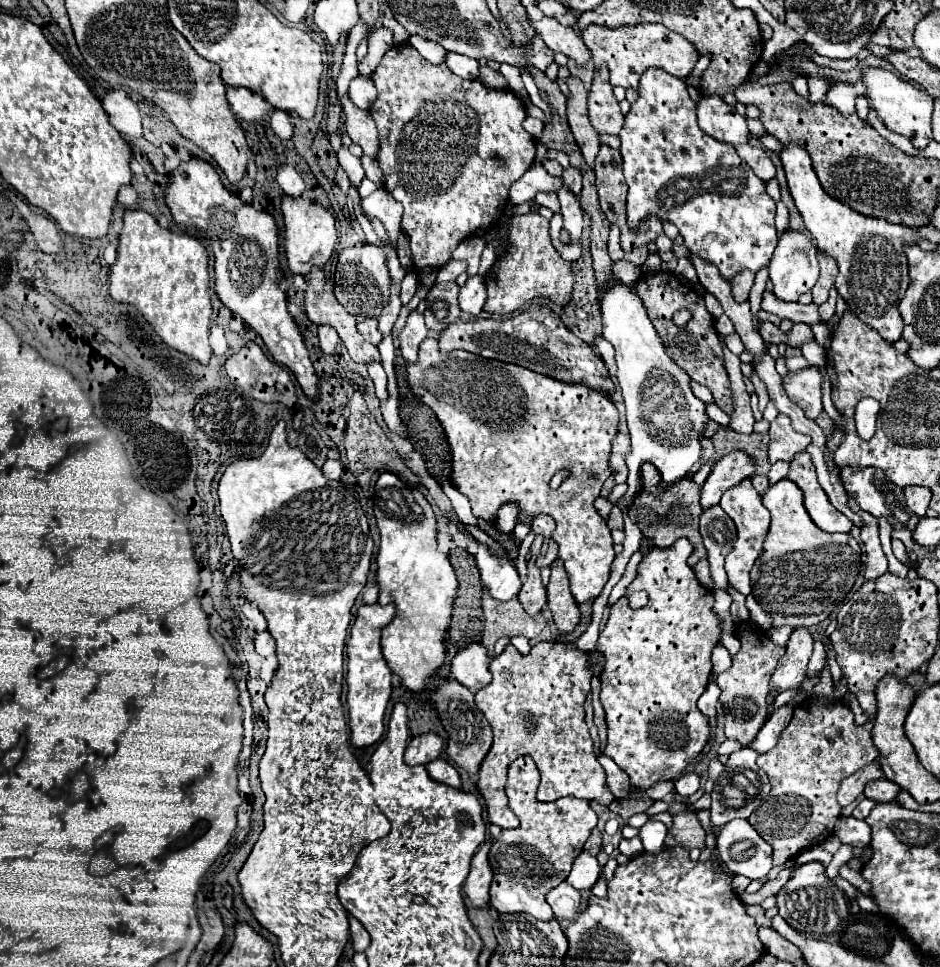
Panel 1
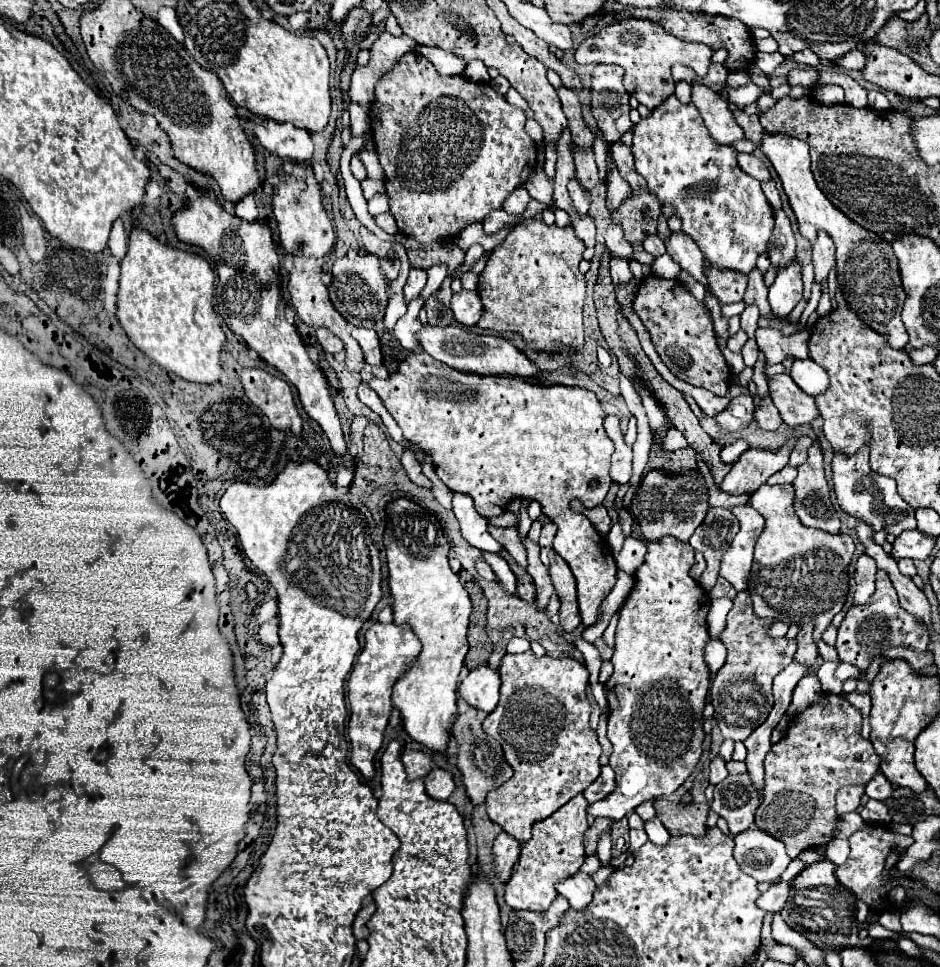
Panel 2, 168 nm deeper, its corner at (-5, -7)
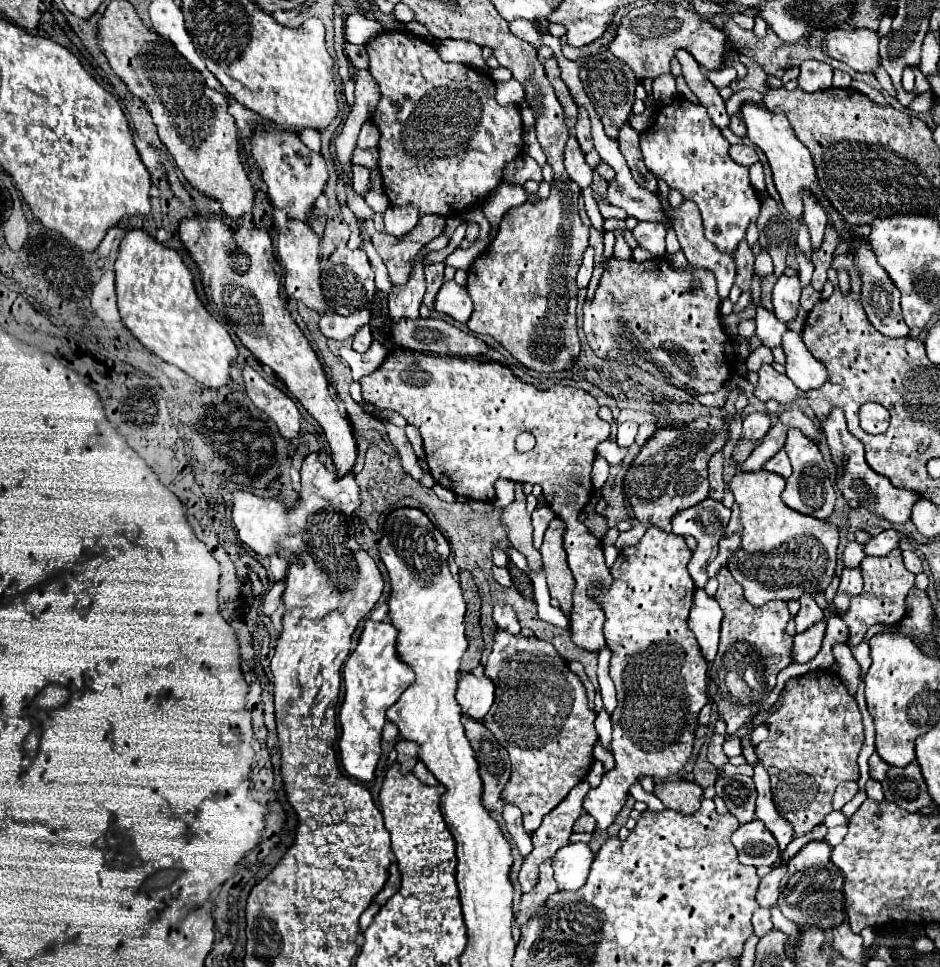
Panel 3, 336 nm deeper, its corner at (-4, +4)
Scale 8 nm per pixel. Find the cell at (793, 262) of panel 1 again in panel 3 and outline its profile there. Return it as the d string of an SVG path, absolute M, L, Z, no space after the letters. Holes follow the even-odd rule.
M782 275L776 281L774 293L772 293L774 315L782 323L790 323L798 315L798 309L800 309L798 299L800 299L800 281L798 281L798 277L786 277L786 275Z

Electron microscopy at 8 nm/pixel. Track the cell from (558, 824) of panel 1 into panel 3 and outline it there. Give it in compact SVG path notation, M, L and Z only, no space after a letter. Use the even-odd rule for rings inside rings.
M580 781L580 783L568 793L568 797L566 797L554 811L550 811L550 813L544 817L542 825L532 833L534 851L532 851L528 857L524 857L524 863L522 863L522 869L520 869L520 875L518 875L520 885L522 885L522 893L528 893L528 891L534 887L534 883L538 881L538 865L540 865L542 861L546 861L546 859L552 859L558 849L562 849L564 845L568 845L568 839L570 839L570 835L572 835L572 825L574 825L574 821L576 821L576 819L580 817L580 813L582 813L582 801L584 801L584 797L586 797L588 791L590 791L590 785L588 785L586 781Z

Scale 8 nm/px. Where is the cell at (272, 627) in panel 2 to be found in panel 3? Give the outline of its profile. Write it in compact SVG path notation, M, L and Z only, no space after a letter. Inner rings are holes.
M284 579L276 581L272 585L272 589L266 593L266 597L264 597L264 615L272 615L276 611L276 607L282 601L282 593L284 593Z

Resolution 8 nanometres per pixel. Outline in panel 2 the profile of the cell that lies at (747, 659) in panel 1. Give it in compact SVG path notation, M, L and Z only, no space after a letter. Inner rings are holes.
M739 592L733 600L733 608L727 614L727 628L721 640L729 654L723 670L719 670L719 674L713 678L709 694L721 734L733 742L745 742L747 736L765 722L773 708L773 680L787 664L793 662L793 654L797 650L795 640L771 638L765 634L771 622L773 620L755 616L749 592Z

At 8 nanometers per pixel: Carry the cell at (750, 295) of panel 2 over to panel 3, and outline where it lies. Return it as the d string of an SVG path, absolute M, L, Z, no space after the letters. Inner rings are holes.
M746 239L738 243L738 247L734 251L734 263L736 263L736 285L742 291L748 291L750 277L754 273L754 255L752 255L752 249L748 247Z

